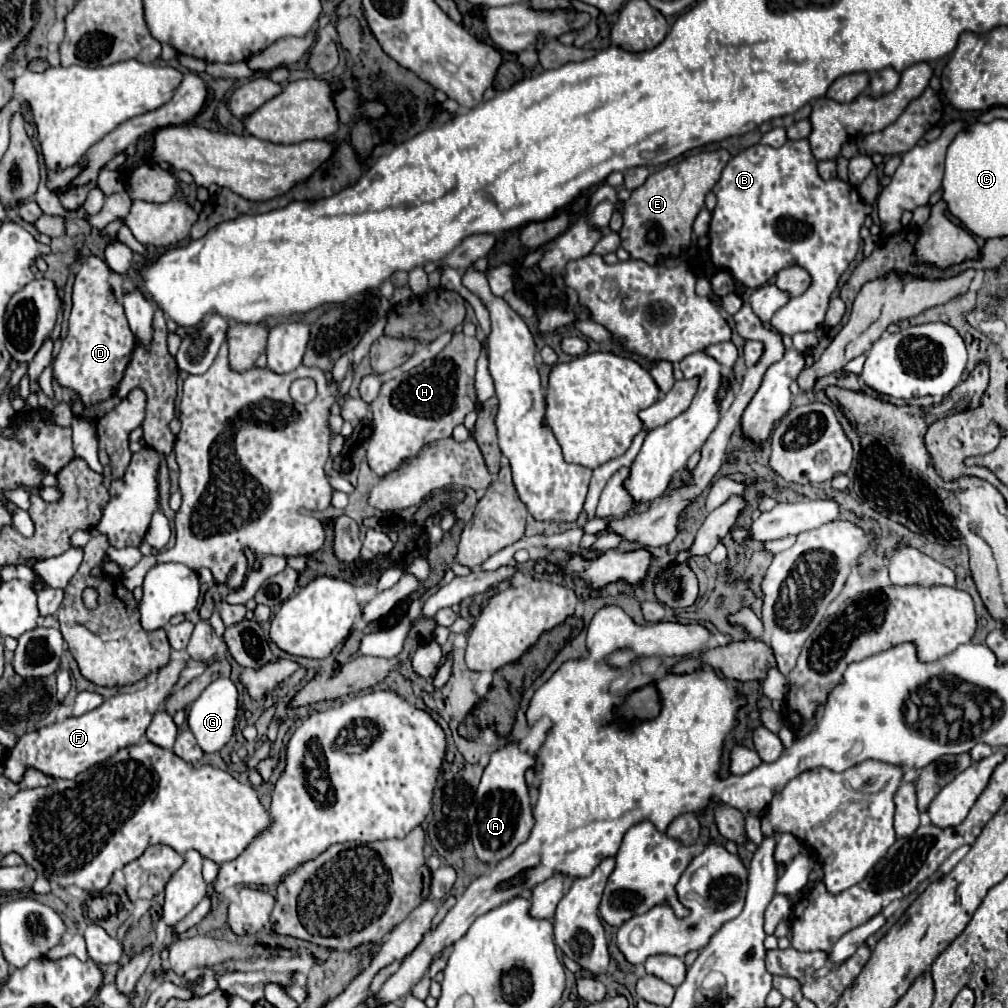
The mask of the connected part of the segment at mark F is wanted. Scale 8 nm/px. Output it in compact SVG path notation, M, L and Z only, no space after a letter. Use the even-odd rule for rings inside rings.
M172 660L166 668L158 672L158 678L154 678L154 682L148 682L140 690L126 692L122 696L112 696L104 700L98 708L82 716L70 716L40 730L20 734L20 740L16 742L14 750L6 752L4 776L10 780L22 780L24 768L34 766L54 778L74 778L90 766L112 758L120 748L140 744L144 740L146 728L152 722L152 716L160 710L162 702L174 692L174 686L180 680L184 668L184 660Z

